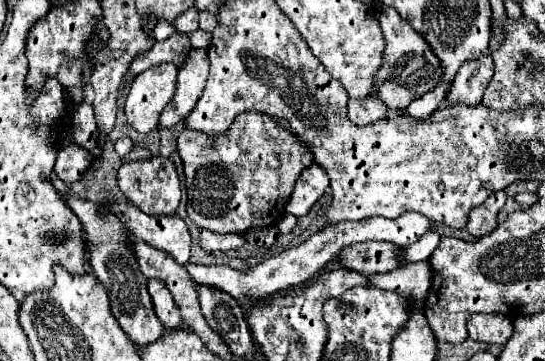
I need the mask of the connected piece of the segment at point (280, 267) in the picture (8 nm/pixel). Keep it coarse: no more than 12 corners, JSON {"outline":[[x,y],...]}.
{"outline":[[420,213],[326,225],[248,273],[228,265],[186,269],[234,299],[270,297],[316,275],[342,247],[412,245]]}

